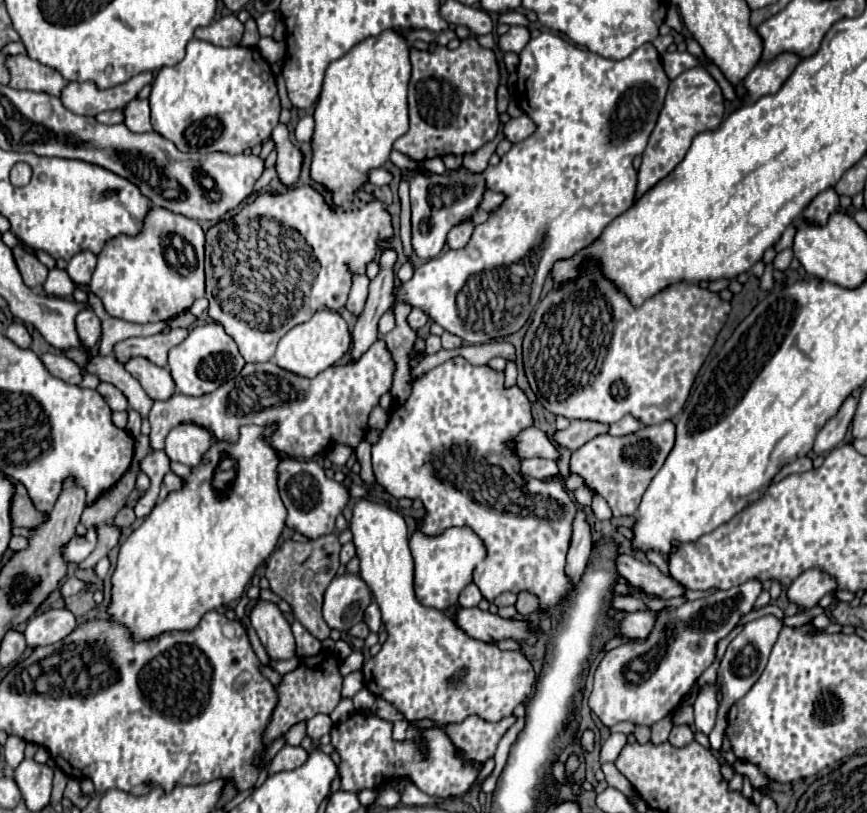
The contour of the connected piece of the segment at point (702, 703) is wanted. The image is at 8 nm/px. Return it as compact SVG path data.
M707 683L701 687L697 701L695 701L695 727L697 731L709 735L715 719L717 719L717 709L719 709L719 701L717 701L717 683Z

